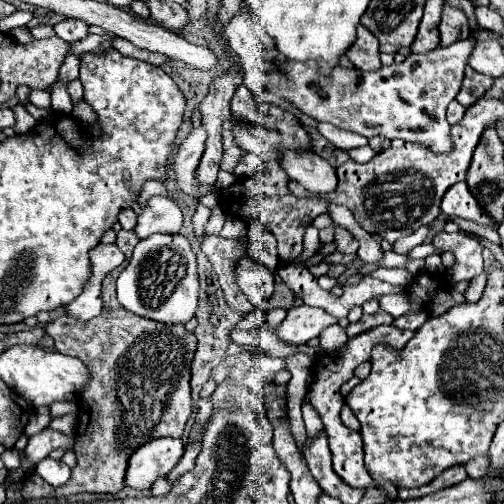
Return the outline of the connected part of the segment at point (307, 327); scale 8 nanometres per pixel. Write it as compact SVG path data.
M302 304L298 308L288 310L288 316L278 330L278 338L288 344L300 346L300 344L306 344L308 340L320 336L320 332L324 328L328 328L336 322L338 320L334 316L330 316L326 310Z

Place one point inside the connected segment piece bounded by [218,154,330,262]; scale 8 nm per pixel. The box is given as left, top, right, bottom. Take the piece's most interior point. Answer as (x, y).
(264, 196)

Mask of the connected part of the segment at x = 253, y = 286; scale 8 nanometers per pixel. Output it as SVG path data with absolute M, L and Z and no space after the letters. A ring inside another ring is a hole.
M248 256L238 258L234 266L234 278L238 288L248 296L254 306L262 306L274 292L274 274Z

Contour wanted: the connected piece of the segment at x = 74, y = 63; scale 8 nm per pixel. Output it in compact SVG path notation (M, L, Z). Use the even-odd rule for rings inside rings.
M70 54L70 56L64 60L58 78L60 78L62 82L74 80L74 78L78 78L78 70L80 70L80 56L78 56L78 54Z

